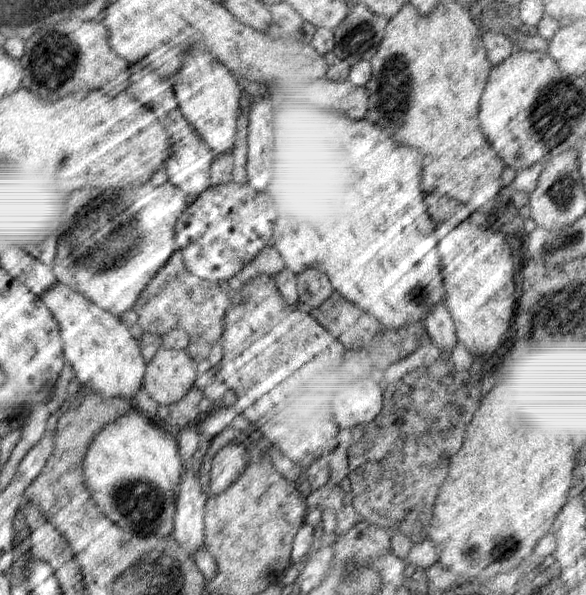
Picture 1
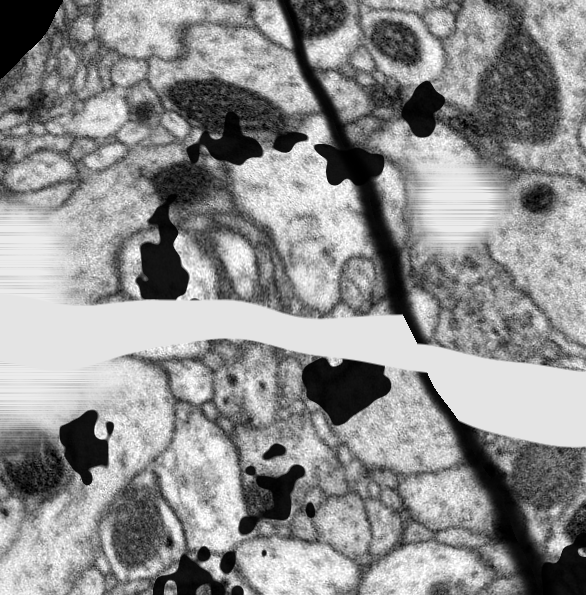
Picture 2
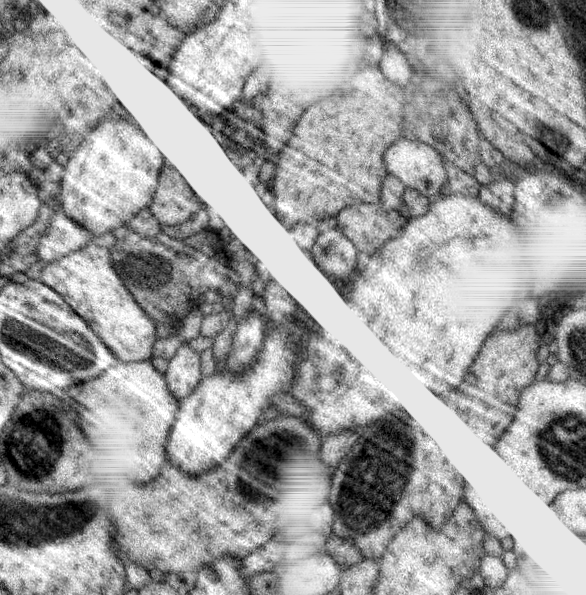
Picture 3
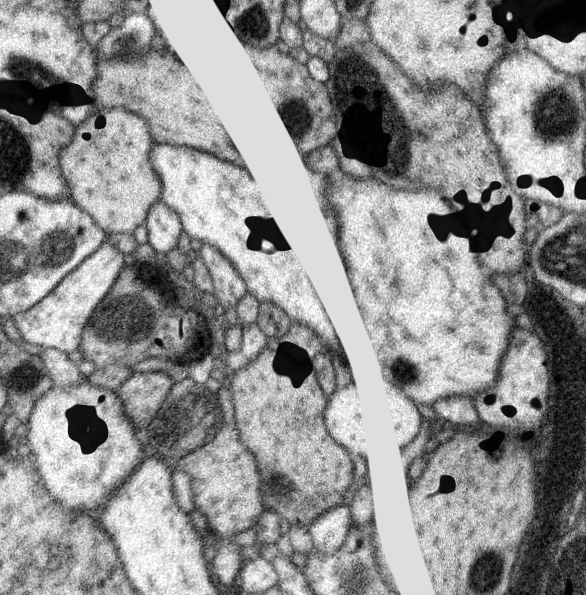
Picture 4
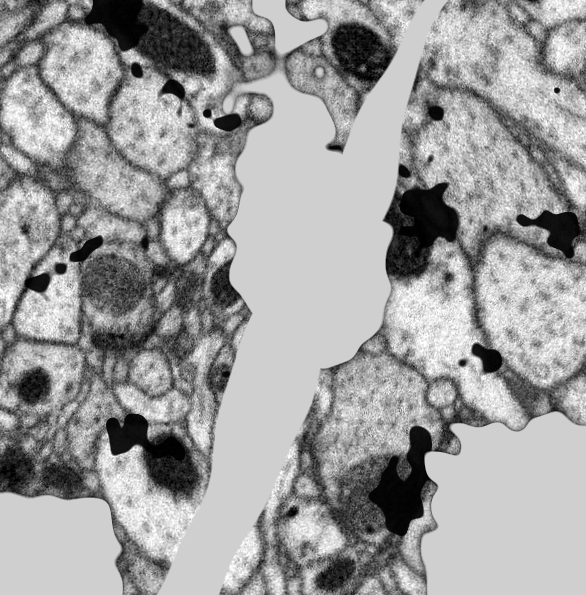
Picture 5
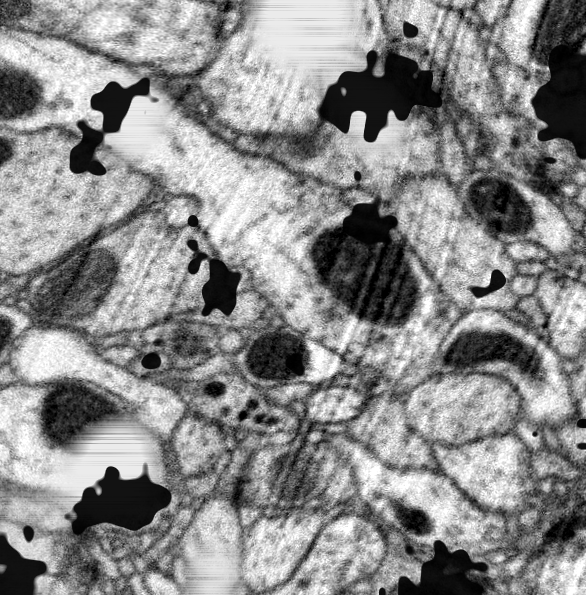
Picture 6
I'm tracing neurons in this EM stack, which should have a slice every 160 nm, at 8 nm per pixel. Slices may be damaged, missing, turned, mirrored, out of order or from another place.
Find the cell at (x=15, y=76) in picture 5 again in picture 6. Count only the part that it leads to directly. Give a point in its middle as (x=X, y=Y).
(x=425, y=506)

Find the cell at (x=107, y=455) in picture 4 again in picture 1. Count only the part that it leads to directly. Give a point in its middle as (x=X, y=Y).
(x=96, y=342)

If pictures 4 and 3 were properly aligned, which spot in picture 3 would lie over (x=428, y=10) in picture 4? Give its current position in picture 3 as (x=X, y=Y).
(x=432, y=566)

